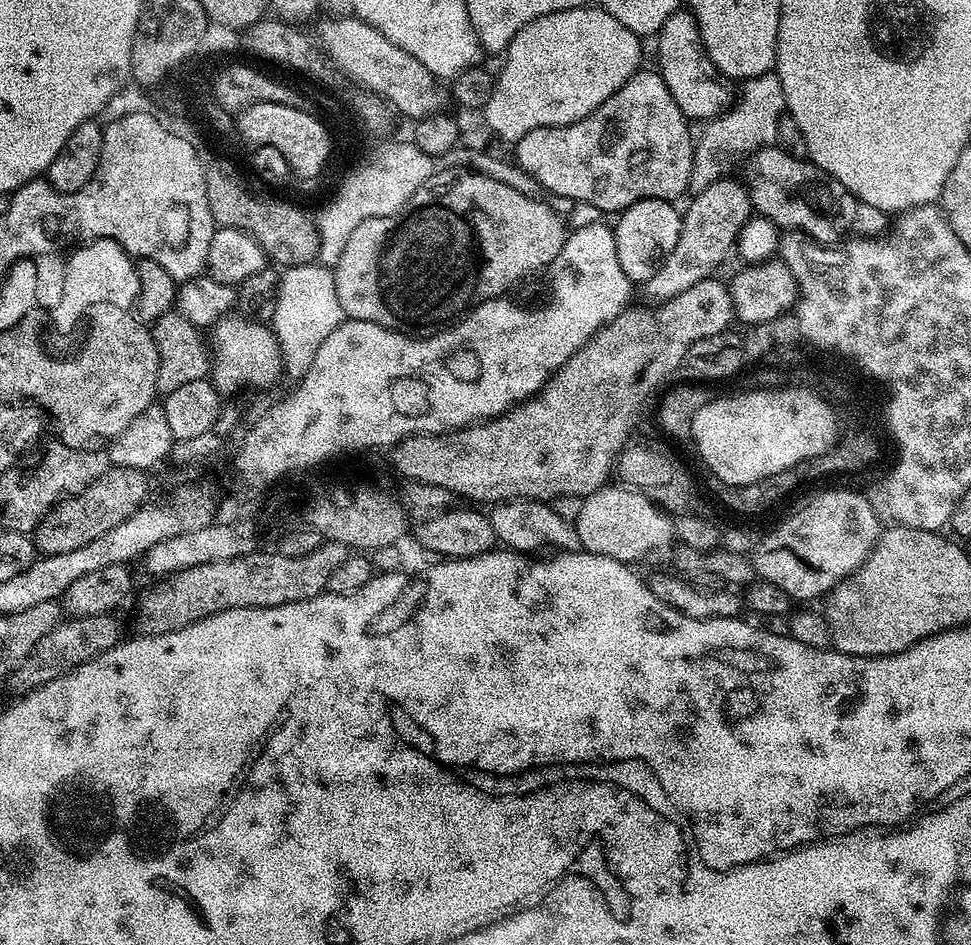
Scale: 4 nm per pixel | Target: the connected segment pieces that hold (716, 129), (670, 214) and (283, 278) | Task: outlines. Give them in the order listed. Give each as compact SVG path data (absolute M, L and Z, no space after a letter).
M775 71L756 75L743 81L736 101L725 113L705 123L705 128L693 147L689 195L696 195L723 177L724 172L716 161L734 154L750 154L758 148L769 147L777 141L777 126L785 113L784 91Z
M639 200L615 217L614 231L616 249L618 250L618 266L633 282L646 282L656 273L658 266L674 250L680 233L681 209L670 200Z
M319 262L285 267L278 276L271 312L270 327L280 343L284 365L289 373L293 372L293 377L299 378L308 369L310 362L314 362L318 346L322 346L328 335L346 319L338 302L335 271Z

